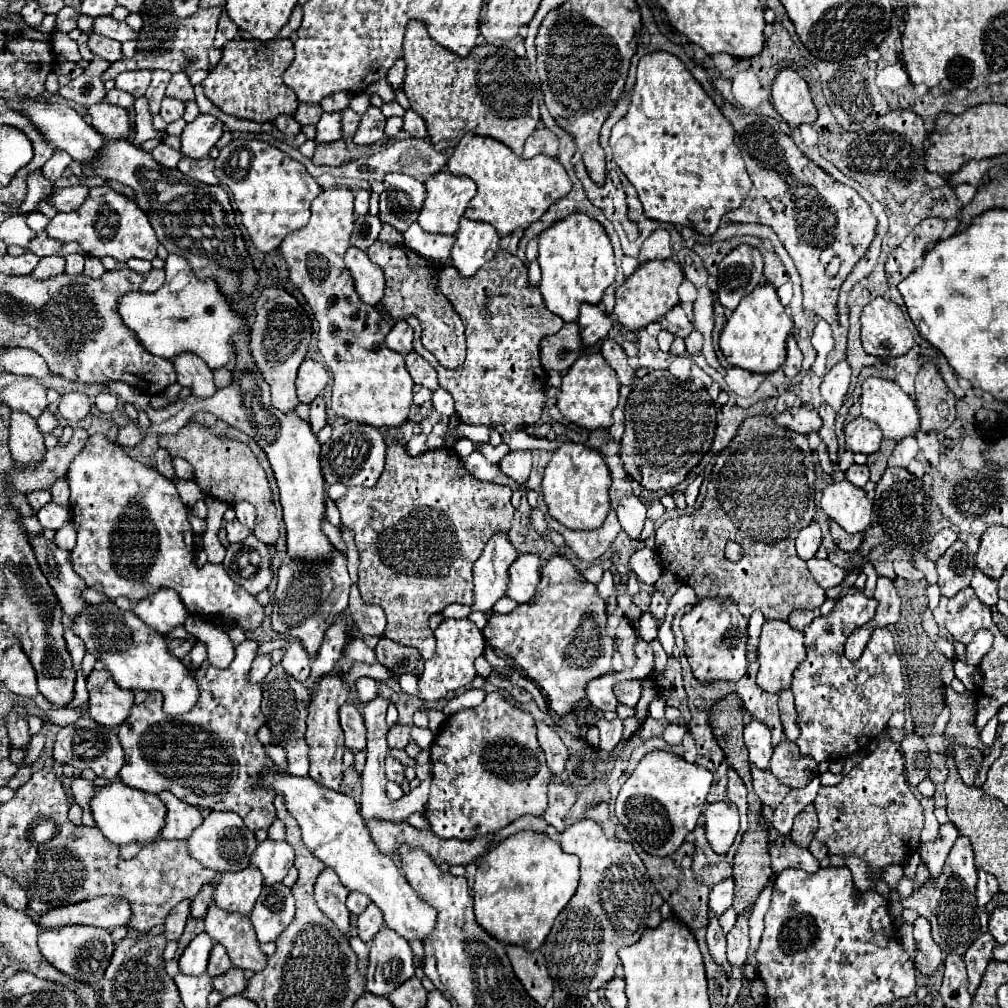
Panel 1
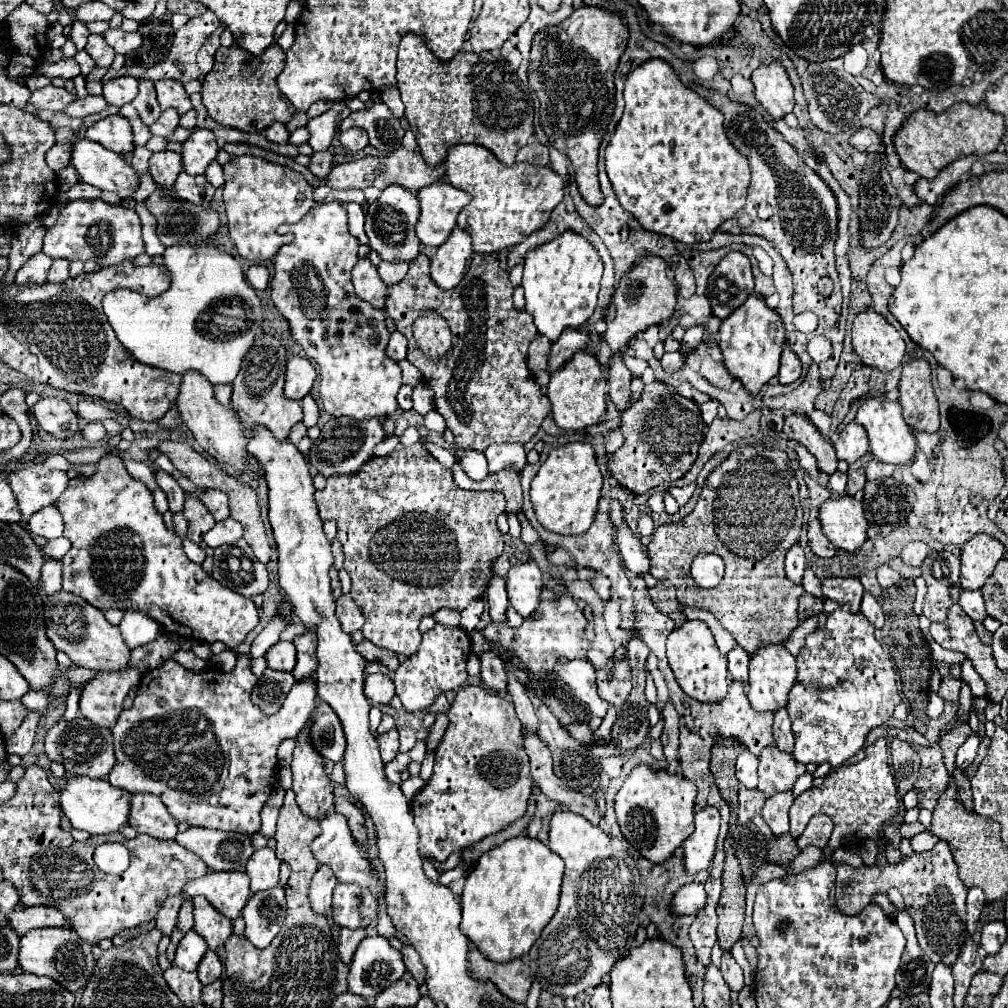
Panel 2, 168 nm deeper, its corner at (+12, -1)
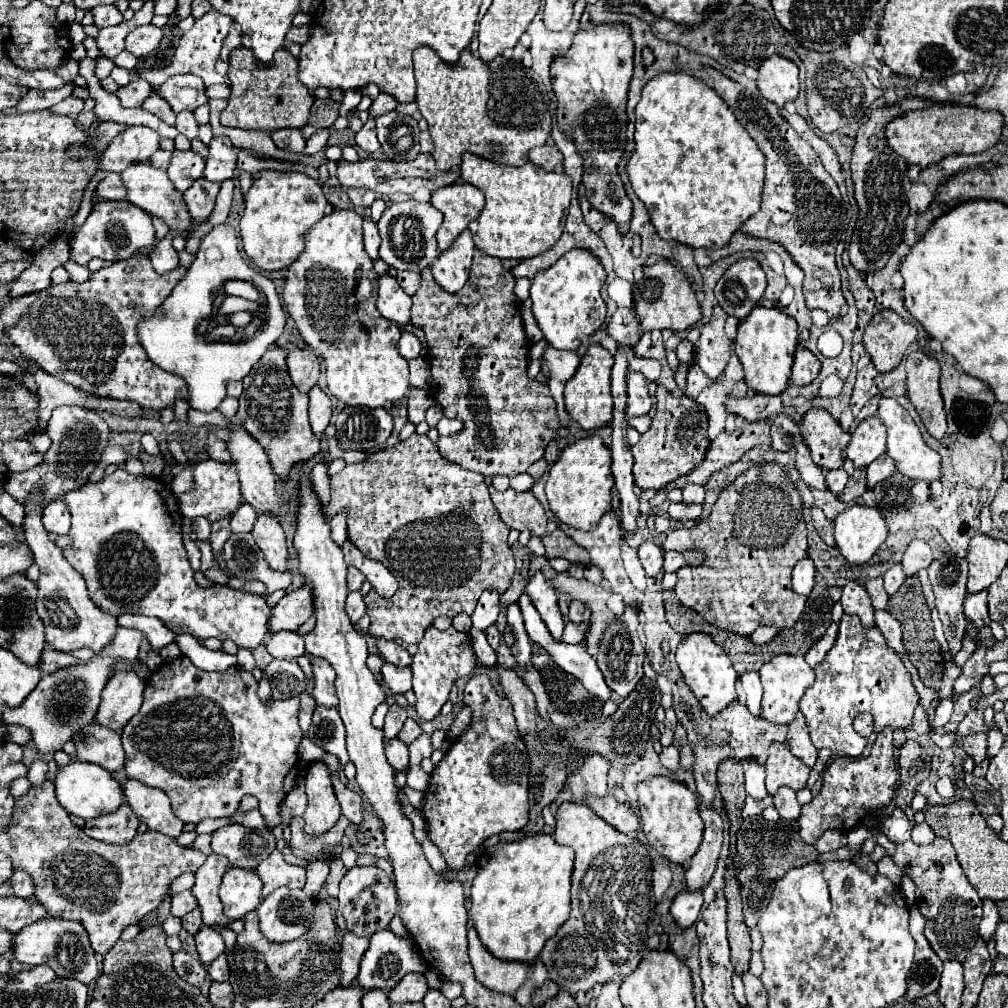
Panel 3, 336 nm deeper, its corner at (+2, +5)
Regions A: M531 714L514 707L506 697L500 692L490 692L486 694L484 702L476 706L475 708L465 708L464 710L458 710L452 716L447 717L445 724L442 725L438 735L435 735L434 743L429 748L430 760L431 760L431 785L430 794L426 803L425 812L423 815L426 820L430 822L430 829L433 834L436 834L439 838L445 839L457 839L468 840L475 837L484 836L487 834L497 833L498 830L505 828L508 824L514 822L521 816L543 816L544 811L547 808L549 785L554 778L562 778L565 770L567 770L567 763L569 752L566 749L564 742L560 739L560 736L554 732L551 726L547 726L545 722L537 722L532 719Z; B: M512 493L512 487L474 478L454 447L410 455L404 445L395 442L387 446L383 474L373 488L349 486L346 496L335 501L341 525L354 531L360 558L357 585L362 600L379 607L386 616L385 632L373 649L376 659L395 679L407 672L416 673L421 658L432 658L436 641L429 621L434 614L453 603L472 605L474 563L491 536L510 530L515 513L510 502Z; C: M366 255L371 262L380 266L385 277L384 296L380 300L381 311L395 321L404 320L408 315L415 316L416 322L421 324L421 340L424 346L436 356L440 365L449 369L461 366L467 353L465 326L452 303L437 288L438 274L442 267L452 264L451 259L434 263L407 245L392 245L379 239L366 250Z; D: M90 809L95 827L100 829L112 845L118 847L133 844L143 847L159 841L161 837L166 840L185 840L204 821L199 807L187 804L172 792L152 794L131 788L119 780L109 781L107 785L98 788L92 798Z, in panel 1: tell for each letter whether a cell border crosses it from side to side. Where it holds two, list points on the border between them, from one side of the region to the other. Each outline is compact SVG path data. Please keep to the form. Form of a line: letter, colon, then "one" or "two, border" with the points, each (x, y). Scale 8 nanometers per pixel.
A: two, border (536, 723), (537, 741), (547, 767), (554, 777)
B: two, border (383, 637), (403, 645), (415, 647), (421, 657)
C: one
D: two, border (159, 794), (166, 809), (165, 821), (160, 833), (161, 836)

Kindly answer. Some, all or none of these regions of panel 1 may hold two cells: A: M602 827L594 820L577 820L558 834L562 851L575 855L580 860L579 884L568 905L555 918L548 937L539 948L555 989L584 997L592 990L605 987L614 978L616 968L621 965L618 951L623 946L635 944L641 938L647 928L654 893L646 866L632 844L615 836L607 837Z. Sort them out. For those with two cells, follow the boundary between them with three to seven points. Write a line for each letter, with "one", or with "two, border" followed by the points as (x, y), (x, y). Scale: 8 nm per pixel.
A: one

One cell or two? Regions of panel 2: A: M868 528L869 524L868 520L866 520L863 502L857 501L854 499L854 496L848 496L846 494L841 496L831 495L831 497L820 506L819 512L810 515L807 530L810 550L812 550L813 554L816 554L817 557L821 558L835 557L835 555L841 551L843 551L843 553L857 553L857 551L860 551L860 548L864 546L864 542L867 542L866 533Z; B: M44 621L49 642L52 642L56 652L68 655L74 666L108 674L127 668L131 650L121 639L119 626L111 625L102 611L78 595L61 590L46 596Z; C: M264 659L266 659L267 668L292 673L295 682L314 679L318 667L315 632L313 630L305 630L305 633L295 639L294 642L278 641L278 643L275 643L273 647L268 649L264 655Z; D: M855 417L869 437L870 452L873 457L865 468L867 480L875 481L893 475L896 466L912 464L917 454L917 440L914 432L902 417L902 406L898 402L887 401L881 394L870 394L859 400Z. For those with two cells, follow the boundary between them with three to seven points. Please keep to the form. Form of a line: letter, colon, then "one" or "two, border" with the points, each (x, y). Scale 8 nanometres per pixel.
A: two, border (815, 514), (819, 519), (821, 531), (839, 552)
B: one
C: two, border (293, 642), (296, 651), (296, 661), (291, 668), (291, 672)
D: two, border (873, 456), (884, 462), (895, 466)

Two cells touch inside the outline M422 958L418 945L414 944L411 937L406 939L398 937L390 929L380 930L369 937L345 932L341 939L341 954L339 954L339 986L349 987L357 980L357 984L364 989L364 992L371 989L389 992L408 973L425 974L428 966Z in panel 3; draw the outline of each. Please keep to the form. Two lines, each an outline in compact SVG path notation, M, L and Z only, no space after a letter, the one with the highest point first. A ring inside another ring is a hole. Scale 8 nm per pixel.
M390 929L380 930L369 936L369 947L360 961L357 984L364 989L364 992L371 989L389 992L408 973L425 974L428 966L422 958L418 945L414 944L411 937L404 939L392 933Z
M345 932L341 939L339 954L339 986L353 985L359 974L360 961L369 947L369 937L358 936L356 933Z

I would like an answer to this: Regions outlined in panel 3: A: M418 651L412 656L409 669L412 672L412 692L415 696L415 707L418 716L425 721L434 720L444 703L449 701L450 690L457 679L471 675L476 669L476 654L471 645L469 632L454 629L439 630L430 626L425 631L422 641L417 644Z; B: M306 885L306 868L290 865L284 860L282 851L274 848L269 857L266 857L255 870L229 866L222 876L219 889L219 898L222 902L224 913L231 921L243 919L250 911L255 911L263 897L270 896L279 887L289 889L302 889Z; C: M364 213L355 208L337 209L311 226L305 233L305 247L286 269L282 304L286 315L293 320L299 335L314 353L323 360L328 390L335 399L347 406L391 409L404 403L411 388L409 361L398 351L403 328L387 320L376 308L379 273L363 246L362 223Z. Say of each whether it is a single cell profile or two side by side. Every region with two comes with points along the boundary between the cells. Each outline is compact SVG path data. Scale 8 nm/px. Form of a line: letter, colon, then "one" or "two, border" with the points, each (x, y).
A: one
B: two, border (255, 870), (254, 872), (261, 880), (261, 894), (263, 896)
C: one

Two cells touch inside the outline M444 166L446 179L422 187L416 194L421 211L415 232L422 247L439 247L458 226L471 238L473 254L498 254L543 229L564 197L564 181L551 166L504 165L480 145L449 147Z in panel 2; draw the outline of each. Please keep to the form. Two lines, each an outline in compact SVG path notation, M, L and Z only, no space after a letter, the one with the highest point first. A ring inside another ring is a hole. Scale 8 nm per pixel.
M480 145L449 147L444 166L447 181L471 195L470 203L458 214L457 226L471 238L473 254L498 254L523 243L528 236L546 226L552 211L564 197L564 181L551 166L525 162L504 165Z
M441 179L422 187L416 198L421 211L415 232L421 246L439 247L457 226L458 214L470 203L471 195Z

